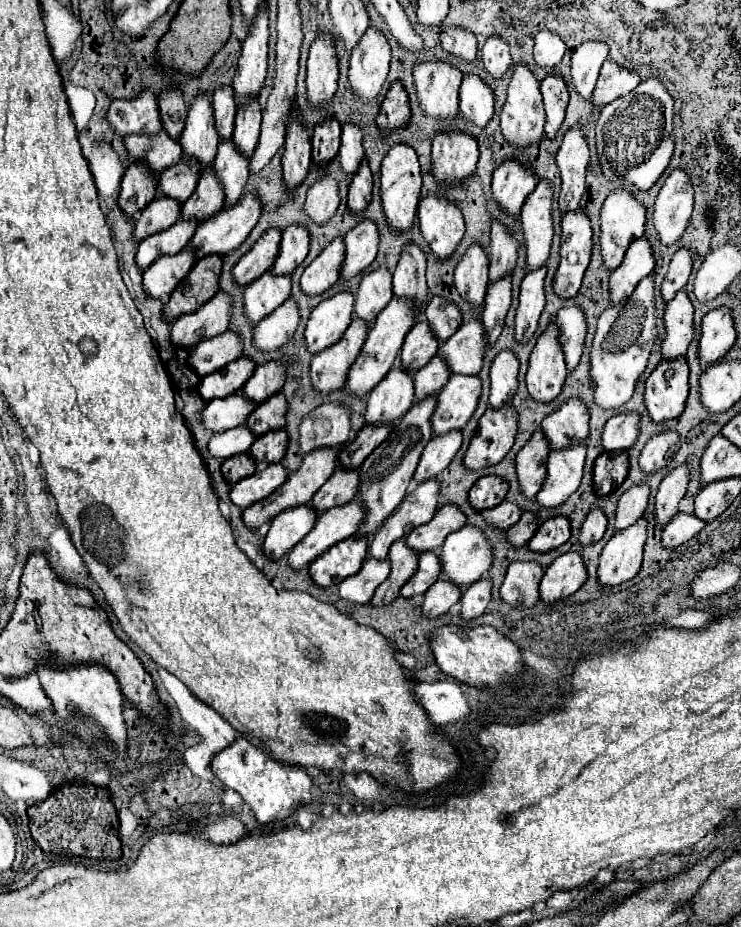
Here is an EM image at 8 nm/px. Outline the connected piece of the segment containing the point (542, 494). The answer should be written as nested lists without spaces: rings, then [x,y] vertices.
[[[586,444],[570,446],[564,450],[554,450],[548,456],[546,462],[546,480],[536,494],[536,502],[542,508],[556,508],[574,490],[578,490],[580,480],[582,480],[582,468],[584,468],[584,458],[586,458]]]

